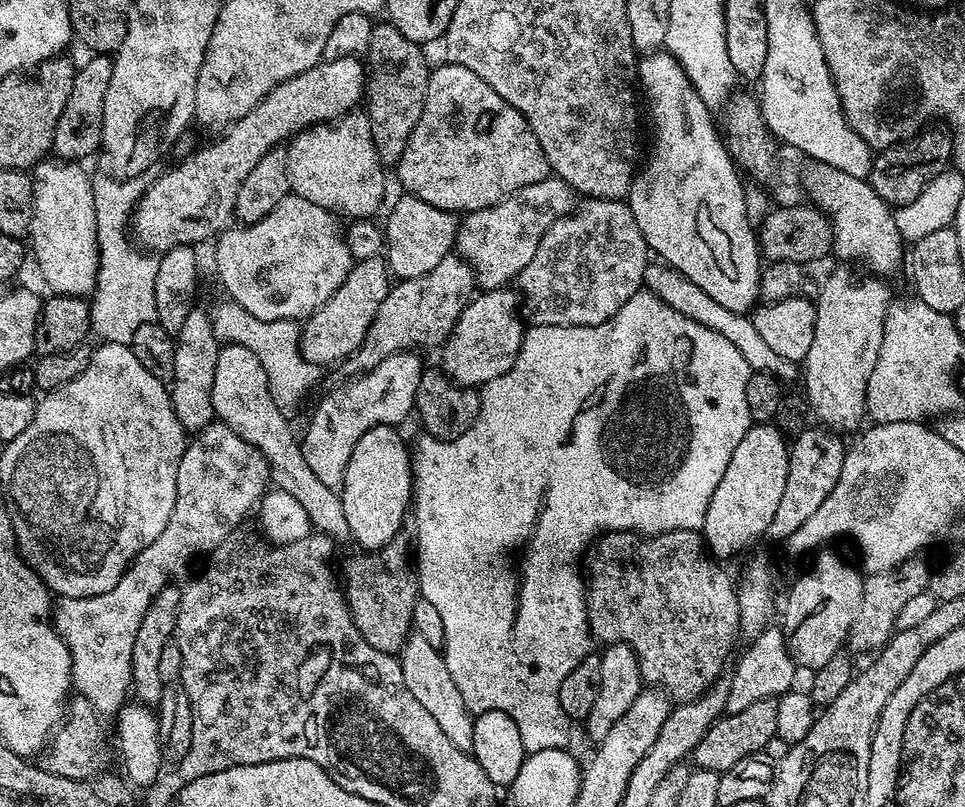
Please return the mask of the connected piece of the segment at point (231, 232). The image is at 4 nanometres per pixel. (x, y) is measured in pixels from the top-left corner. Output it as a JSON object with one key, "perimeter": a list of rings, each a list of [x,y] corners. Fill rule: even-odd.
{"perimeter":[[[290,194],[262,222],[247,226],[229,226],[215,237],[216,272],[220,275],[221,284],[228,290],[227,294],[243,310],[249,311],[260,320],[303,321],[311,316],[312,311],[346,282],[354,259],[345,240],[342,228],[336,225],[337,217],[306,198]]]}

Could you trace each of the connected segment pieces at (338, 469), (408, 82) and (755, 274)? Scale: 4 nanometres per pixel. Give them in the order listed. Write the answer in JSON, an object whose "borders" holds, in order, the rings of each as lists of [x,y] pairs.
{"borders":[[[[405,350],[386,357],[369,372],[359,373],[349,384],[325,394],[308,420],[308,429],[302,432],[300,449],[306,458],[306,466],[314,472],[314,478],[322,486],[336,490],[344,483],[346,462],[358,446],[358,438],[379,424],[403,425],[403,420],[413,415],[416,407],[418,378],[422,363],[415,351]]],[[[391,22],[383,23],[373,27],[366,53],[370,65],[366,72],[366,111],[380,163],[395,166],[410,142],[410,134],[414,134],[414,126],[418,126],[418,118],[422,118],[430,63],[421,45],[410,42]]],[[[667,50],[649,52],[639,61],[638,84],[642,89],[643,99],[644,96],[648,99],[648,112],[656,127],[656,137],[652,140],[652,157],[645,164],[643,161],[626,197],[634,219],[642,230],[642,236],[649,249],[655,255],[656,252],[660,255],[657,257],[663,263],[694,282],[698,290],[706,290],[706,294],[710,294],[714,302],[726,306],[726,310],[751,313],[760,300],[762,253],[757,229],[748,221],[748,204],[744,201],[741,173],[728,153],[717,121],[716,124],[712,121],[713,109],[702,102],[698,90],[694,90],[682,66]]]]}

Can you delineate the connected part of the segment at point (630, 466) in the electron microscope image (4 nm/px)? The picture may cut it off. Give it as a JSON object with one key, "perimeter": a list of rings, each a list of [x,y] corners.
{"perimeter":[[[641,290],[634,294],[632,298],[612,318],[601,325],[540,325],[532,324],[524,333],[521,342],[521,349],[518,350],[517,360],[510,370],[492,381],[486,381],[478,392],[478,407],[476,410],[475,422],[466,429],[461,436],[456,436],[451,442],[444,446],[433,446],[431,442],[426,442],[418,450],[411,453],[412,471],[418,477],[418,483],[414,488],[414,516],[416,512],[416,524],[414,523],[414,571],[416,581],[420,583],[420,594],[423,600],[438,606],[438,615],[443,618],[442,630],[444,631],[444,647],[442,655],[446,662],[446,670],[450,670],[450,678],[454,678],[454,686],[458,686],[458,694],[462,694],[462,702],[466,702],[469,712],[479,714],[486,710],[502,710],[514,718],[514,726],[518,726],[518,734],[522,734],[522,746],[525,753],[537,752],[538,750],[554,750],[555,748],[567,749],[568,736],[564,731],[570,727],[568,716],[562,710],[558,702],[558,690],[562,686],[562,678],[582,662],[593,651],[594,637],[588,628],[588,609],[584,603],[586,600],[586,584],[576,573],[576,559],[583,557],[589,551],[590,545],[601,534],[606,532],[638,532],[641,536],[657,536],[663,532],[673,532],[674,530],[690,530],[700,532],[704,526],[704,515],[708,509],[710,498],[714,498],[714,490],[718,490],[718,482],[722,482],[722,474],[726,474],[726,466],[730,466],[730,458],[734,458],[734,449],[738,442],[747,434],[752,427],[753,420],[750,418],[750,410],[746,407],[746,382],[752,376],[752,367],[722,338],[722,334],[714,334],[706,326],[678,314],[670,306],[666,306],[658,299],[653,292]]]}

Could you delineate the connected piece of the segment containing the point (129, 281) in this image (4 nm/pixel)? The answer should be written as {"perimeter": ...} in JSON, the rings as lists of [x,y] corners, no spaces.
{"perimeter":[[[152,162],[145,167],[142,174],[129,180],[122,180],[111,174],[92,176],[96,237],[100,246],[96,290],[90,297],[92,332],[100,335],[99,339],[105,344],[131,345],[138,326],[146,326],[156,319],[157,261],[134,247],[130,239],[130,223],[142,194],[146,194],[146,190],[159,178],[161,171],[161,165]]]}

